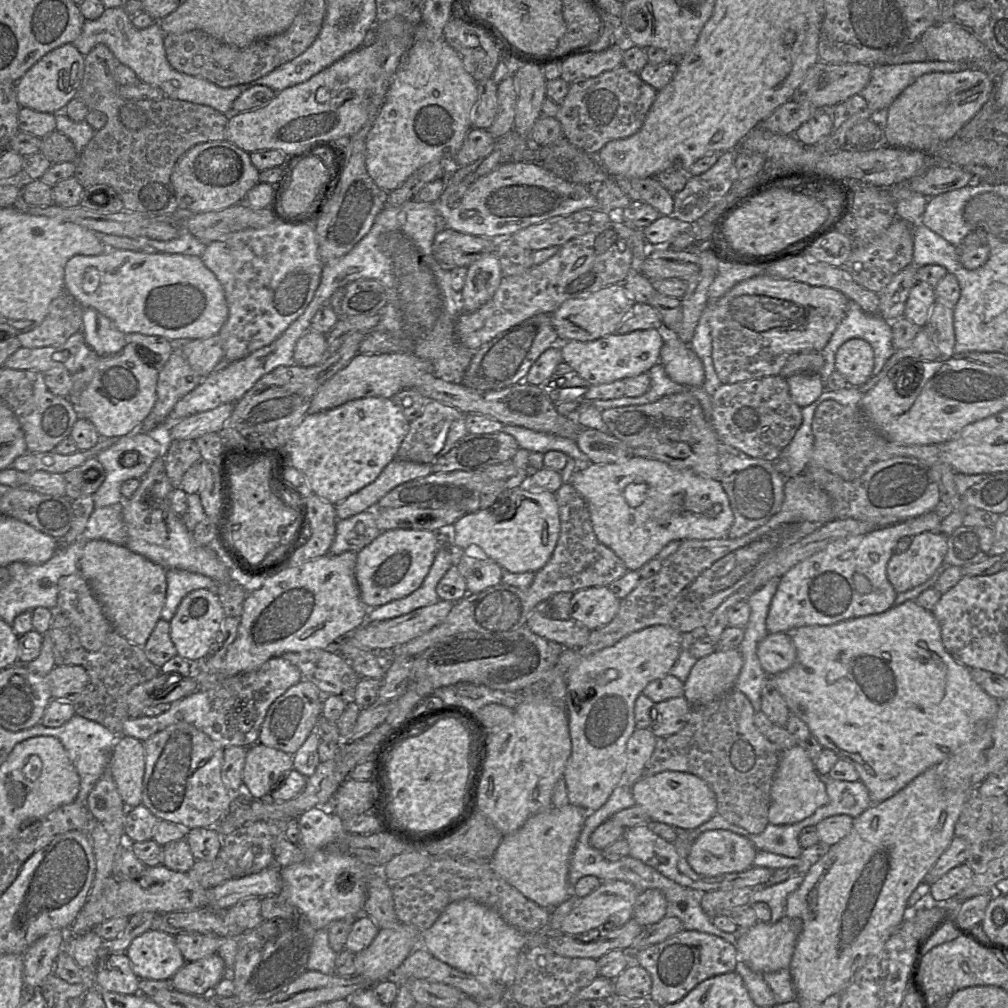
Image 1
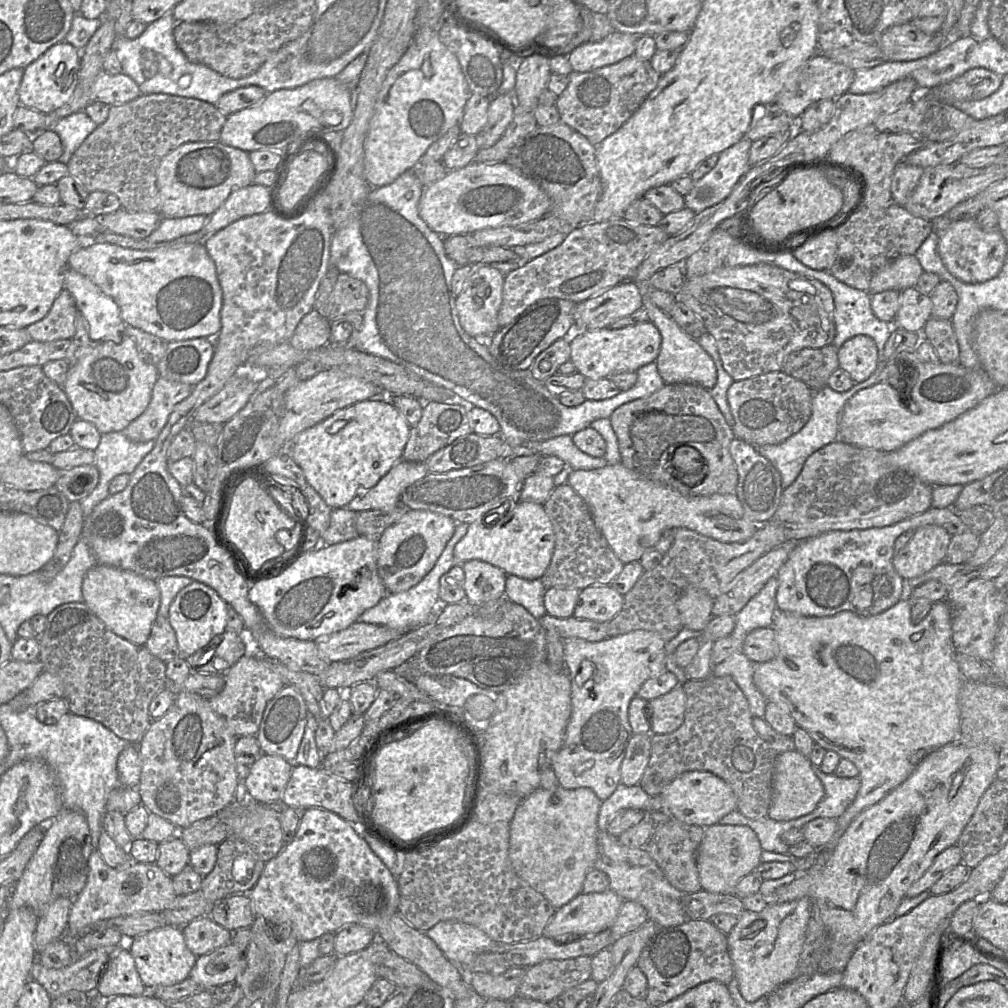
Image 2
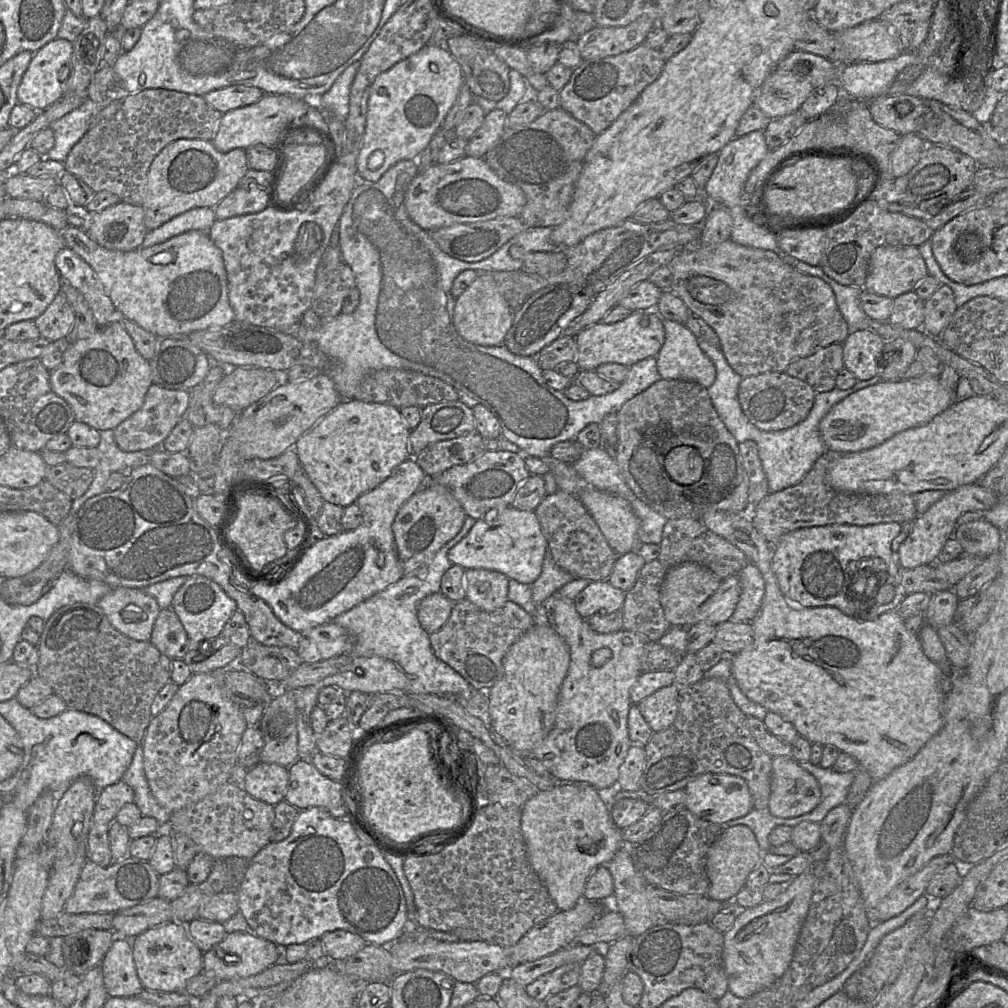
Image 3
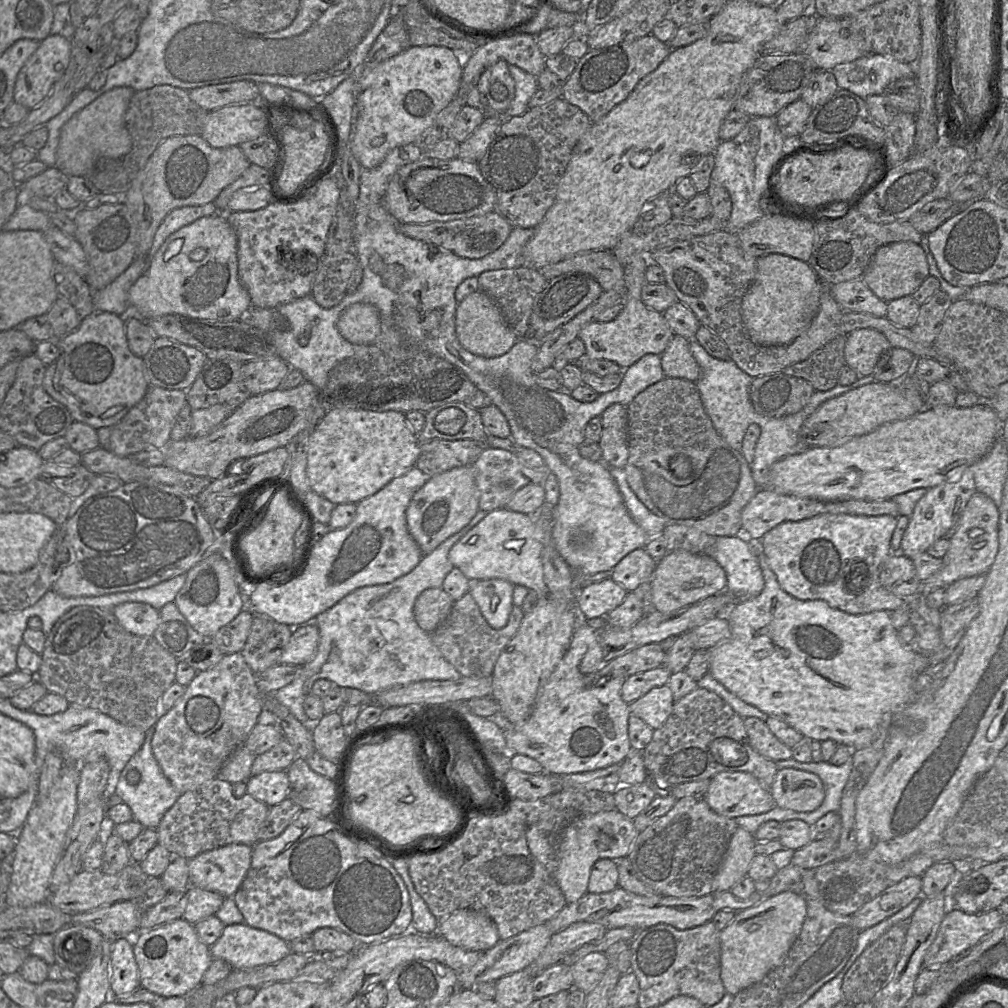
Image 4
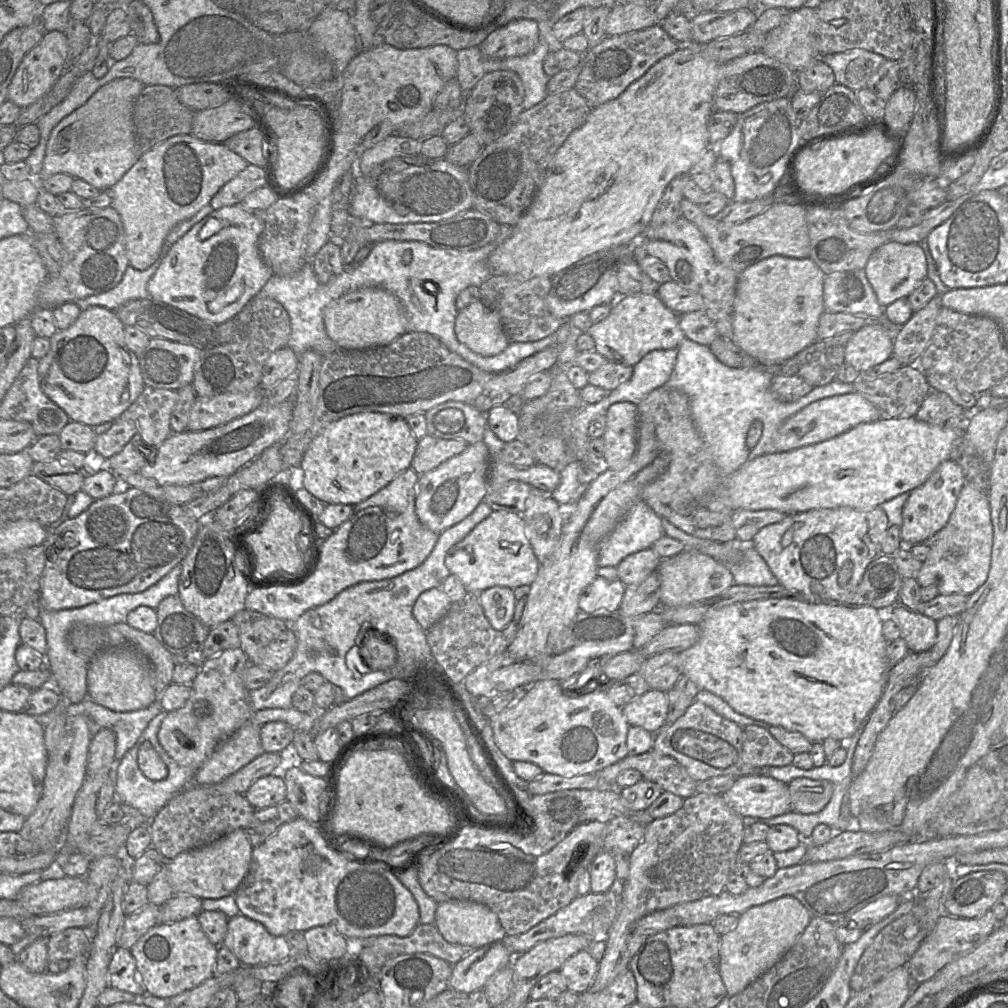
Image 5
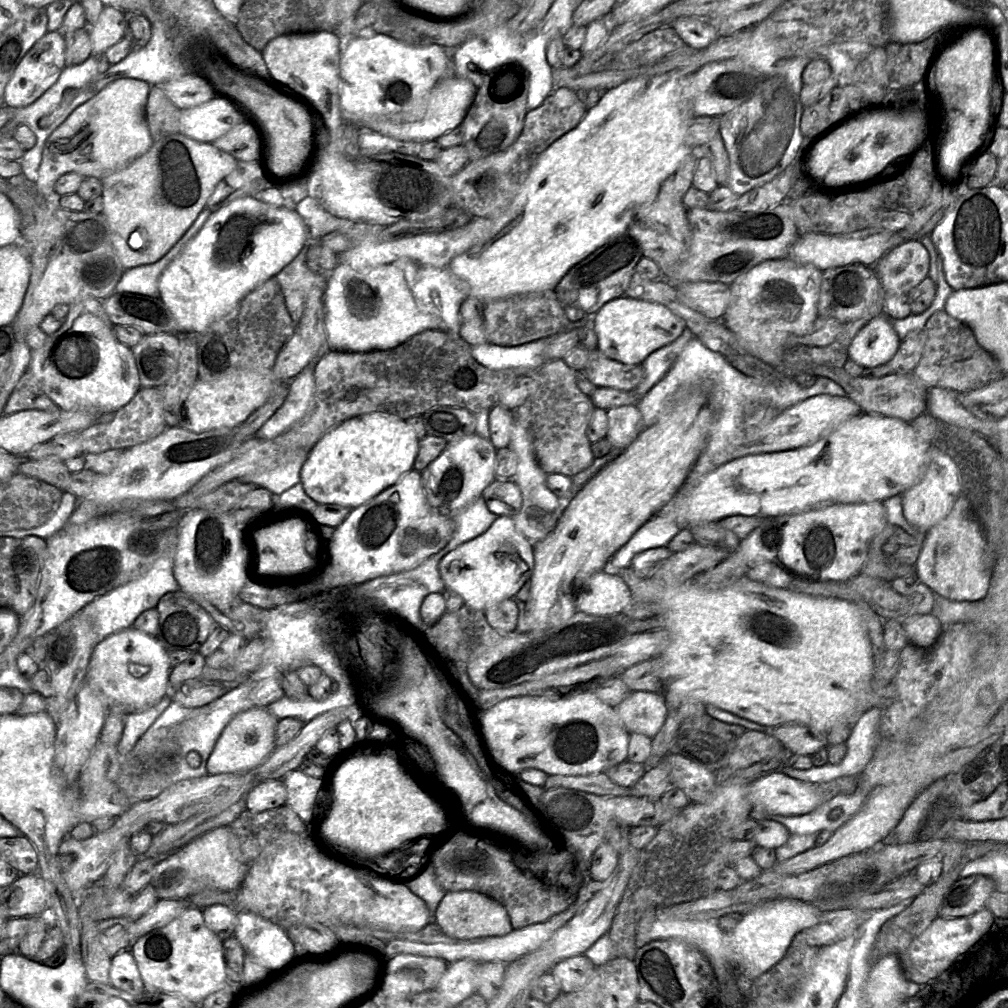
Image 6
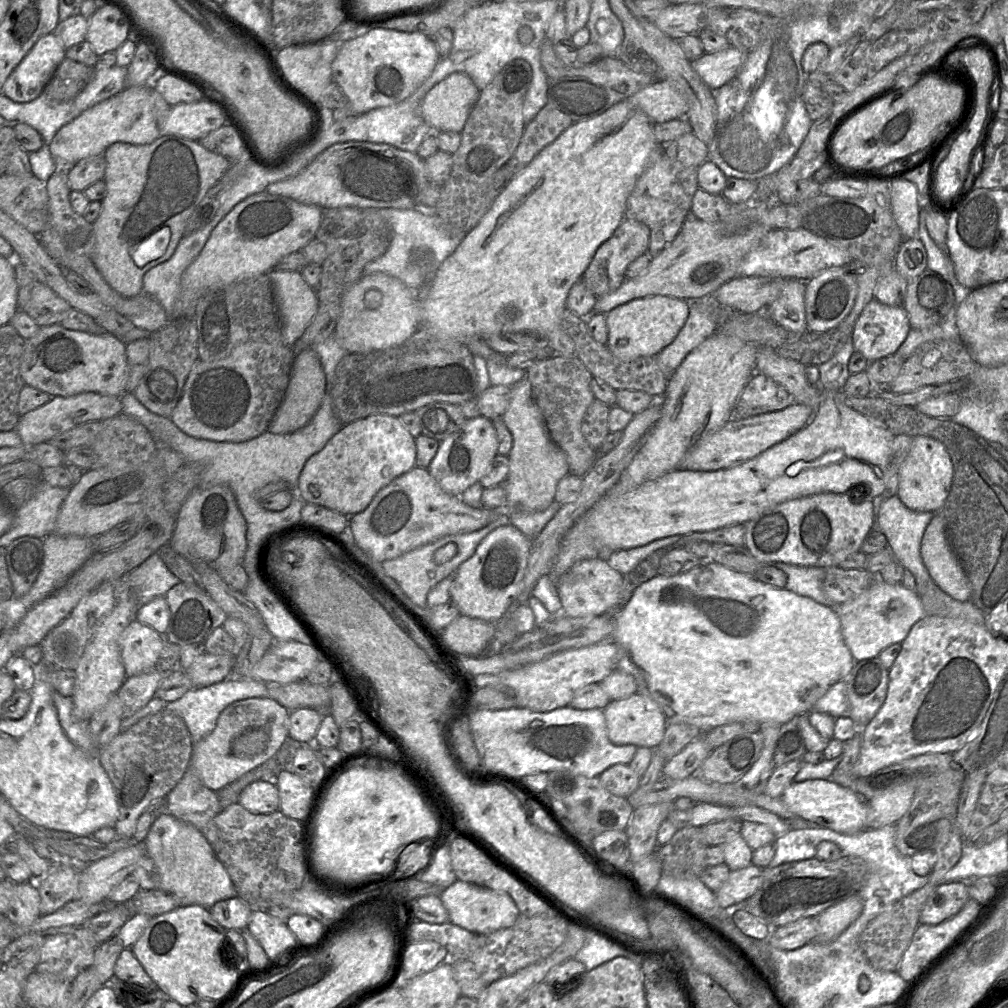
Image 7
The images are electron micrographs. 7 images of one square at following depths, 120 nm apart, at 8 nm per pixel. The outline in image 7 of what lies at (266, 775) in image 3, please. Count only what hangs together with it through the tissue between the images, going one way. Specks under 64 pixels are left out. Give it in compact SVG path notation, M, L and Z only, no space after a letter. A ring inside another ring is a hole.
M256 781L240 794L238 803L254 814L269 814L280 808L280 797L274 781Z

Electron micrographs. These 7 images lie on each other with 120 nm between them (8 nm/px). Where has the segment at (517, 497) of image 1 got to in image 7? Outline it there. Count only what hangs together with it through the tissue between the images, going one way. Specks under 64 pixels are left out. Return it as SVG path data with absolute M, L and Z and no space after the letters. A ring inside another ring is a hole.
M512 524L490 532L475 553L452 574L450 597L461 615L496 623L515 602L523 582L532 540Z

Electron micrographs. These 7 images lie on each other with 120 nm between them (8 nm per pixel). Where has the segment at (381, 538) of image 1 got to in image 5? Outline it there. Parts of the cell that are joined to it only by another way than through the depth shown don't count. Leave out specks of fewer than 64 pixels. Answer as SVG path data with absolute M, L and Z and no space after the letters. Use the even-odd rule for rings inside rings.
M483 441L469 444L460 454L420 475L415 500L415 512L419 521L440 535L469 516L486 495L490 456Z

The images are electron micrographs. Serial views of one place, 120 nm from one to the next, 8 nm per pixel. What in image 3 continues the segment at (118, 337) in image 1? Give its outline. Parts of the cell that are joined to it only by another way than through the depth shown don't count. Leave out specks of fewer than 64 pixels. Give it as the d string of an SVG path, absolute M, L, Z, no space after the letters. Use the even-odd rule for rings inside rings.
M65 246L57 253L55 265L61 278L83 295L98 327L118 318L118 312L101 281L79 255Z

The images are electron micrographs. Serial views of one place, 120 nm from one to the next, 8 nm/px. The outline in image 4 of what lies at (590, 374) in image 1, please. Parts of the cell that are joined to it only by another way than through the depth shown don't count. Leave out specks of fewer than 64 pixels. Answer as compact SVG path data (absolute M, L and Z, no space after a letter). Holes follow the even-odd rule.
M646 253L633 255L624 268L625 293L622 312L610 322L592 321L581 329L578 337L584 342L585 358L610 360L626 369L646 354L661 355L664 352L675 334L663 313L648 308L641 300L642 288L647 283L646 269L650 263Z

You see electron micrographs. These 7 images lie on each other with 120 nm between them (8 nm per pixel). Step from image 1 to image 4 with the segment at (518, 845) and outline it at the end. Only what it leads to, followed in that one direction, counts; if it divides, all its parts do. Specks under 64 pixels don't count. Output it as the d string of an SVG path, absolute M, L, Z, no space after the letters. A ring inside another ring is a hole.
M614 809L578 818L566 828L561 842L556 846L547 841L542 823L530 826L526 840L530 853L545 866L569 904L588 892L590 872L594 863L602 858L619 860L627 857L637 835L633 820Z

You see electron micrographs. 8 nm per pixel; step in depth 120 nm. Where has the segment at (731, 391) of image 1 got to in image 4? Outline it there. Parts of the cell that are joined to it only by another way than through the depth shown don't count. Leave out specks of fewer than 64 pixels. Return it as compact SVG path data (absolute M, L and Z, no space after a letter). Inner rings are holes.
M780 372L755 377L749 388L749 398L760 415L780 418L799 412L814 391L808 381Z

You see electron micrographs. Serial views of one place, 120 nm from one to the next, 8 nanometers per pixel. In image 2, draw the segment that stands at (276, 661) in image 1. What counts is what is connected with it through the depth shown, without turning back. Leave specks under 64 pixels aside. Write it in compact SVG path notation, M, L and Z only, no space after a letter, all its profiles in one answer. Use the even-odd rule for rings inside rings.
M244 654L223 674L225 685L222 691L208 698L211 707L224 718L235 737L256 736L267 703L285 686L282 677L266 665L262 658Z

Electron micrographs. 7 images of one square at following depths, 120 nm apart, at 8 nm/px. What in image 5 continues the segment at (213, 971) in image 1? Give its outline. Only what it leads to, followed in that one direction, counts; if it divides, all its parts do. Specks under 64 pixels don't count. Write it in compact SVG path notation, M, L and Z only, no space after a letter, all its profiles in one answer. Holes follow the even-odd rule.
M242 914L229 918L222 945L245 966L279 964L293 955L285 936L270 934L263 924Z

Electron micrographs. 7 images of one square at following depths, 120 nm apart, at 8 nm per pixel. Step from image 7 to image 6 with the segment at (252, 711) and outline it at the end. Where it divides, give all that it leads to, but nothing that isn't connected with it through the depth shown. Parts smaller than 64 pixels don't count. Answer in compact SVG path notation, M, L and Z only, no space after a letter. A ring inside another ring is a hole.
M266 707L237 714L223 729L206 764L207 775L249 771L260 765L275 749L275 718Z

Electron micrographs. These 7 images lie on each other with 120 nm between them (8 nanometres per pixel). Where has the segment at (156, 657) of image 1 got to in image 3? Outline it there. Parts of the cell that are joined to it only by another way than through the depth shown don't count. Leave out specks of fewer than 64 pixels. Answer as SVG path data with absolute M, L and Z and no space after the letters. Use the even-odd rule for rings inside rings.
M172 608L160 610L149 641L170 659L182 659L191 649L187 632Z

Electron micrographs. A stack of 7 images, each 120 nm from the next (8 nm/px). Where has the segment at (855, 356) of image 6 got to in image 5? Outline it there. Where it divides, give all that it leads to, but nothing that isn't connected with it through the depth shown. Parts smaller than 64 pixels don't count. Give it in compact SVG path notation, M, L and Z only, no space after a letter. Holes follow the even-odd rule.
M871 322L855 331L845 348L845 362L861 374L893 354L893 336L880 323Z

